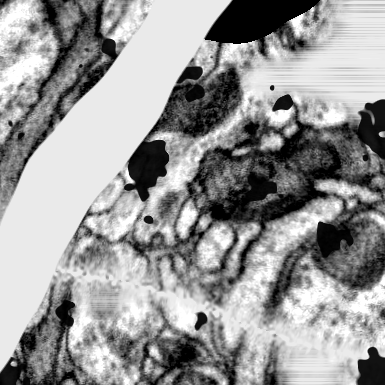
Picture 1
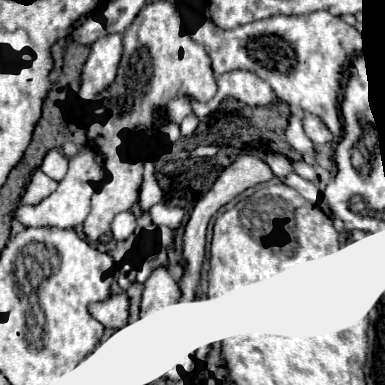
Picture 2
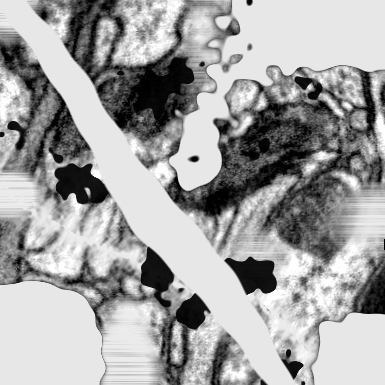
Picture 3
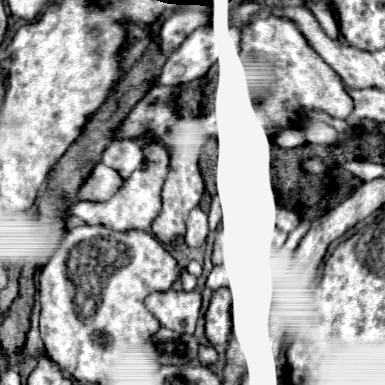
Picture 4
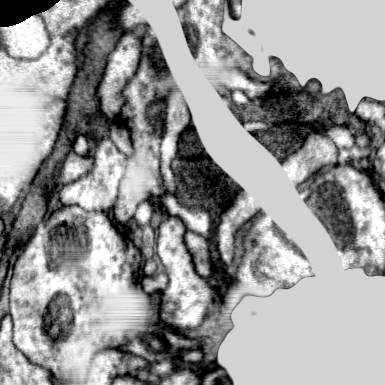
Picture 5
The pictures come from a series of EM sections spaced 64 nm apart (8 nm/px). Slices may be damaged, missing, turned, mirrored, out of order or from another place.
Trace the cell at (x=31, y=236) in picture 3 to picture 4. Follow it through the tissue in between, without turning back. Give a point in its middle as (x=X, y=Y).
(x=106, y=183)

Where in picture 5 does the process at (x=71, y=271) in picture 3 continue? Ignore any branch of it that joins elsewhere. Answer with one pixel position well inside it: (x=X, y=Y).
(x=99, y=191)

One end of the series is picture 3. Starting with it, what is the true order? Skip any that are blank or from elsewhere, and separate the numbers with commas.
3, 1, 4, 2, 5

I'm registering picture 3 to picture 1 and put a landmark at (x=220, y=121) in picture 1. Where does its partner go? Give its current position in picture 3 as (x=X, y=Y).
(x=178, y=101)

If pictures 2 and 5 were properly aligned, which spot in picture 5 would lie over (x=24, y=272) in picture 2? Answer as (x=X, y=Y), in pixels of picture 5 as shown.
(x=54, y=256)

